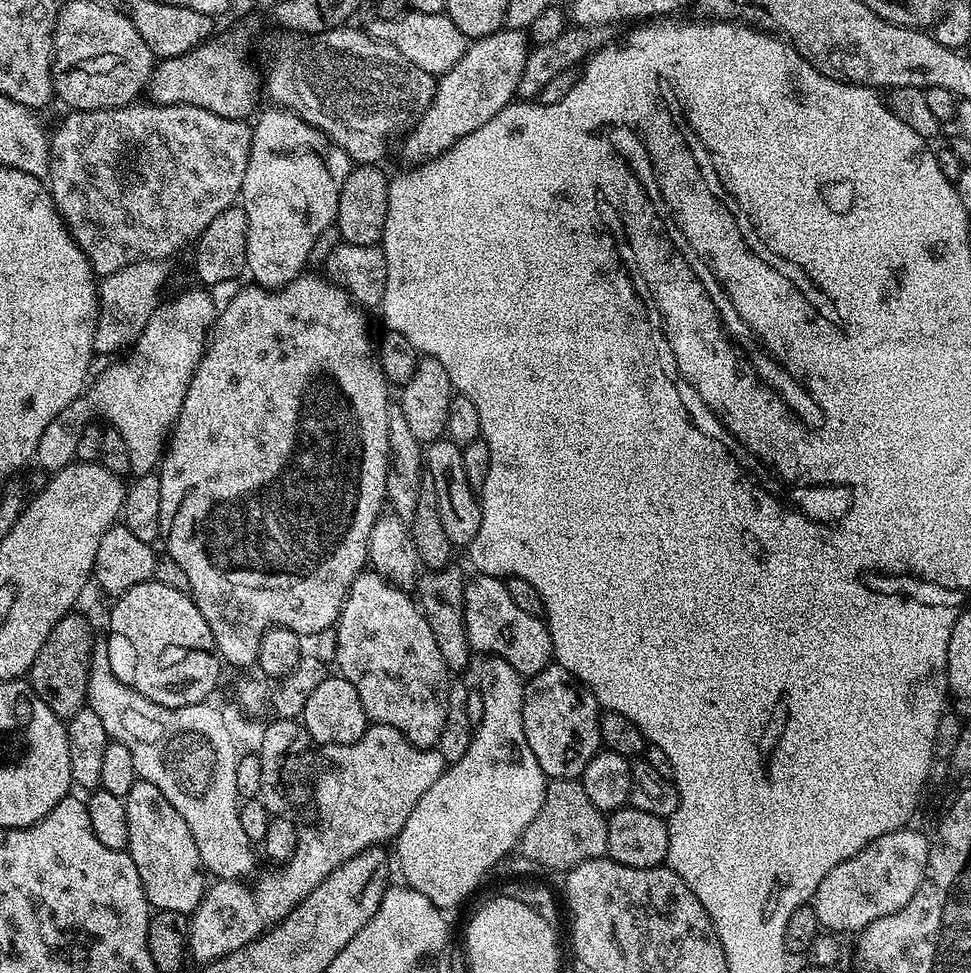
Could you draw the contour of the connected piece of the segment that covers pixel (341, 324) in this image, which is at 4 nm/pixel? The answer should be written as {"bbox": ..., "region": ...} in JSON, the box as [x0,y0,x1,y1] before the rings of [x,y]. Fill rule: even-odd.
{"bbox":[158,271,390,668],"region":[[[305,271],[300,276],[294,278],[286,286],[278,289],[262,288],[251,286],[244,288],[241,292],[236,292],[228,300],[228,305],[219,309],[215,324],[208,337],[207,345],[204,349],[204,357],[198,362],[194,370],[194,378],[190,378],[190,386],[186,390],[186,402],[182,402],[180,417],[172,425],[170,439],[165,447],[163,457],[158,465],[158,475],[162,486],[162,518],[160,519],[160,534],[162,537],[163,551],[170,558],[182,566],[187,579],[190,581],[189,593],[193,602],[198,606],[202,618],[206,618],[206,626],[210,626],[210,634],[216,643],[217,653],[225,665],[233,664],[236,668],[253,667],[258,658],[258,646],[262,642],[262,634],[270,627],[285,628],[294,630],[301,638],[312,638],[320,631],[333,627],[340,618],[340,607],[344,604],[344,599],[348,596],[350,586],[358,574],[365,571],[368,564],[368,543],[370,542],[370,530],[374,530],[374,522],[386,507],[388,495],[386,494],[386,478],[388,477],[388,405],[390,397],[390,385],[384,376],[384,371],[380,365],[380,357],[377,356],[374,347],[374,340],[368,337],[368,320],[365,309],[361,308],[355,300],[349,296],[345,288],[329,280],[327,275],[319,274],[315,276],[315,271]]]}

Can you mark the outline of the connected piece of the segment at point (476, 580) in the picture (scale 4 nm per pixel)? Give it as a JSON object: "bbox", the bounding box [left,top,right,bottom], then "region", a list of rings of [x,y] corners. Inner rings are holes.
{"bbox":[464,574,554,678],"region":[[[476,574],[464,586],[466,634],[473,653],[497,656],[525,678],[538,674],[554,660],[554,638],[547,623],[526,614],[510,599],[507,583],[496,574]]]}

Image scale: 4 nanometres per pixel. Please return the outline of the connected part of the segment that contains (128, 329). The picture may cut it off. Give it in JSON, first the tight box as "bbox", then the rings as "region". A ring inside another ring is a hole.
{"bbox":[95,258,168,355],"region":[[[143,258],[101,279],[98,286],[100,312],[95,330],[97,355],[112,354],[135,343],[145,329],[146,322],[150,320],[150,315],[159,307],[162,298],[160,294],[168,276],[166,267],[168,266],[161,260]]]}

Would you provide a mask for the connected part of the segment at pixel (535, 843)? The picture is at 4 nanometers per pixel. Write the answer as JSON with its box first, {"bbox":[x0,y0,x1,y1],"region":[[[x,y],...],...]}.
{"bbox":[518,779,608,874],"region":[[[549,779],[544,785],[542,806],[538,814],[534,814],[534,822],[526,826],[518,848],[524,851],[526,859],[564,874],[582,862],[601,859],[607,853],[608,821],[605,813],[600,812],[594,802],[590,802],[579,779]]]}

